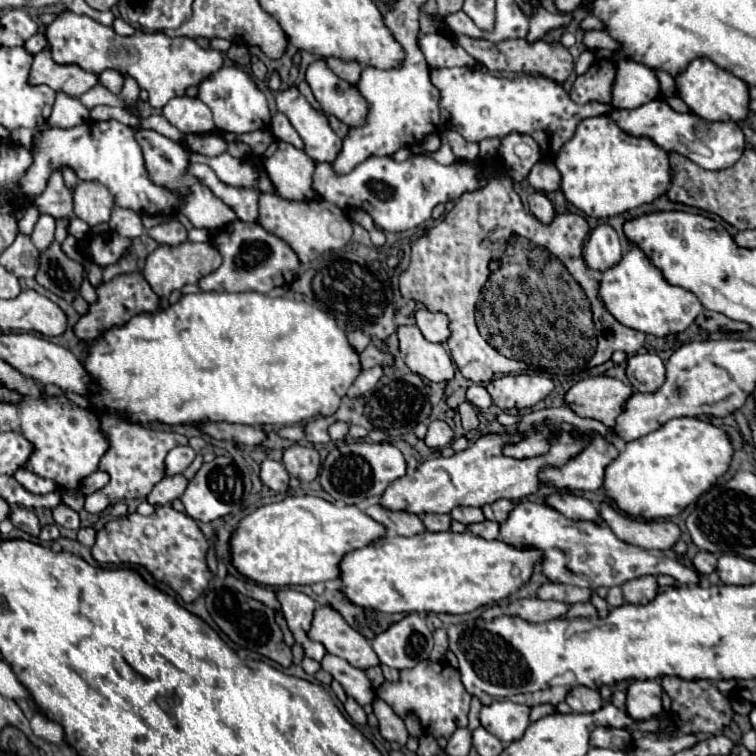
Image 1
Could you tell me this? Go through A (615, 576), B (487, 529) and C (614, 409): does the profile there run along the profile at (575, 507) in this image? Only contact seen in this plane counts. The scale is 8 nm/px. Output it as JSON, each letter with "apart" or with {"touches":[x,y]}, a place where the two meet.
{"A":{"touches":[567,516]},"B":"apart","C":"apart"}

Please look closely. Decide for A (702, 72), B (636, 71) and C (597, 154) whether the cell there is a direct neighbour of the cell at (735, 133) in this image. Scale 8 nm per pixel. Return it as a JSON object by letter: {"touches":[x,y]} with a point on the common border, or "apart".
{"A":{"touches":[712,120]},"B":{"touches":[639,105]},"C":{"touches":[637,136]}}

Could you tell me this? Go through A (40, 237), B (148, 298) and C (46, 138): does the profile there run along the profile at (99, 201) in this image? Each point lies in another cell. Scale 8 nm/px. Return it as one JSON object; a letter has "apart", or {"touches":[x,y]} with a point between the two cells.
{"A":"apart","B":"apart","C":{"touches":[103,186]}}

